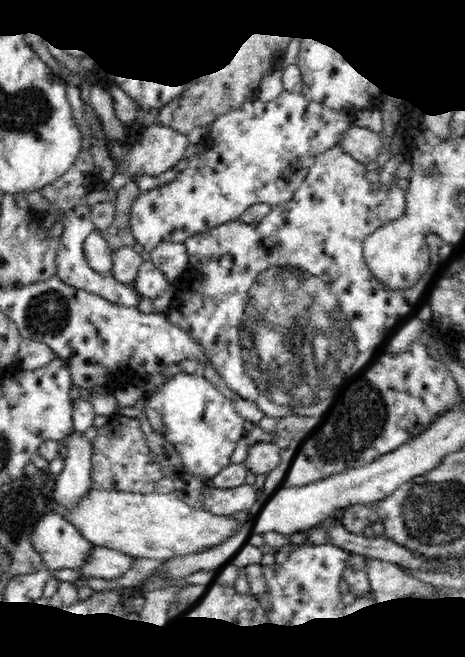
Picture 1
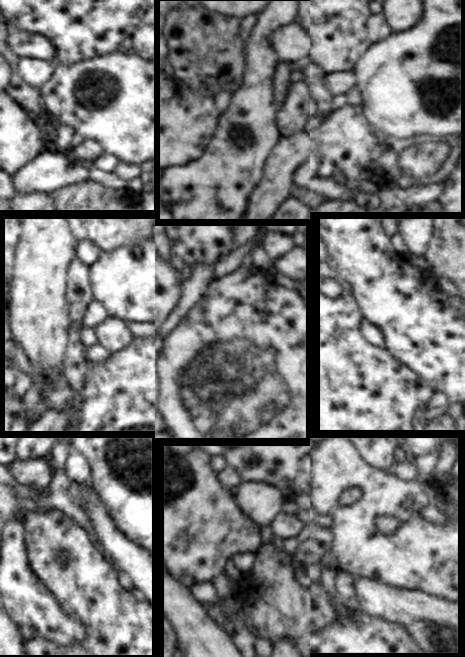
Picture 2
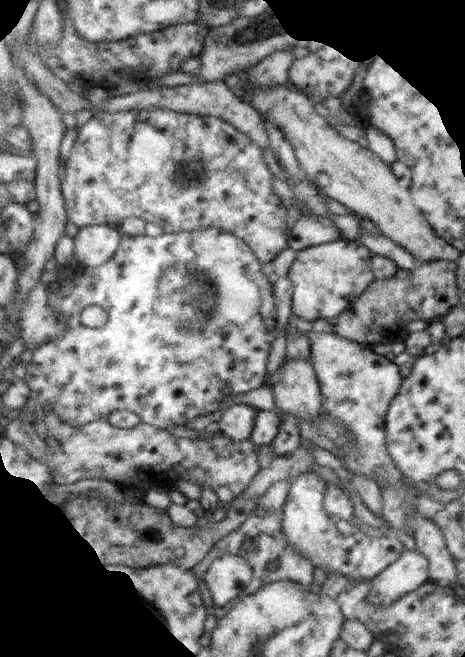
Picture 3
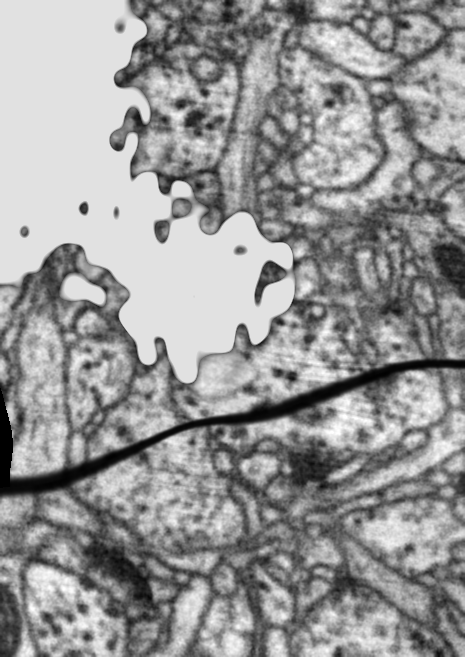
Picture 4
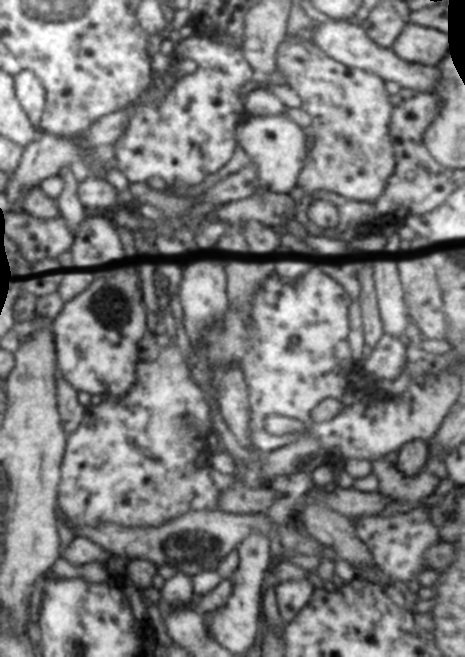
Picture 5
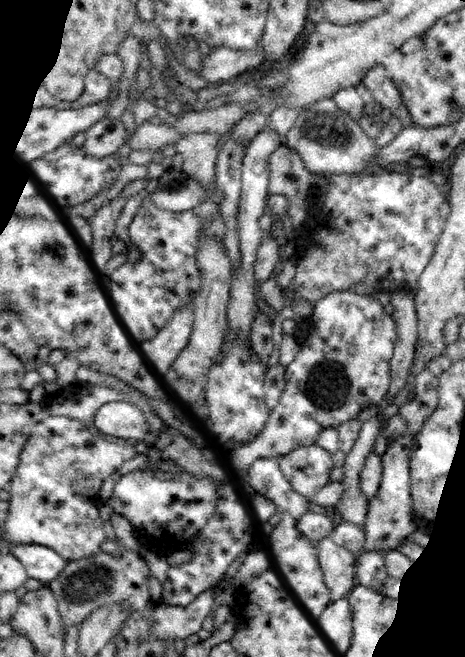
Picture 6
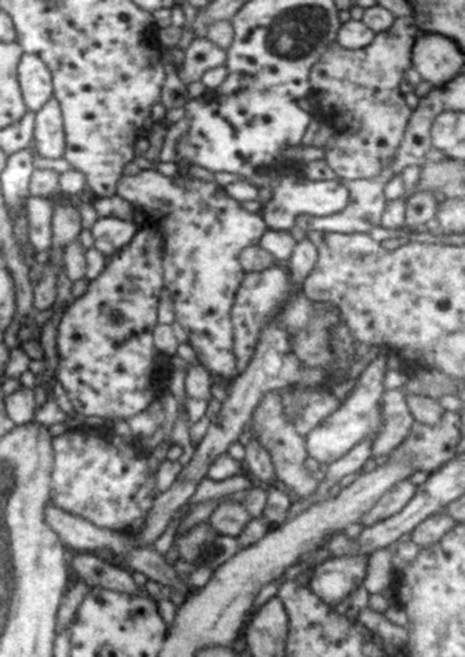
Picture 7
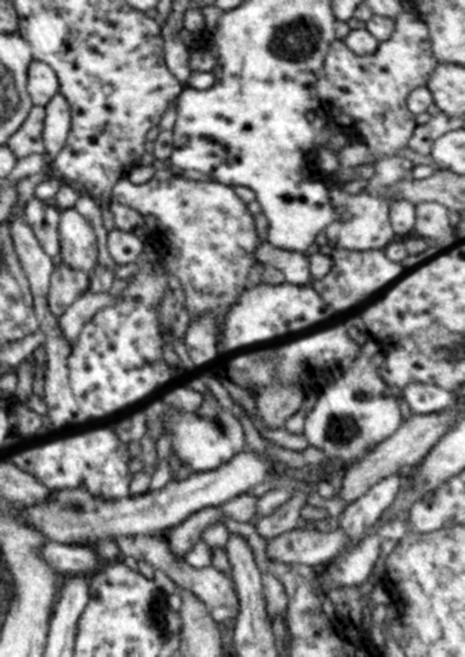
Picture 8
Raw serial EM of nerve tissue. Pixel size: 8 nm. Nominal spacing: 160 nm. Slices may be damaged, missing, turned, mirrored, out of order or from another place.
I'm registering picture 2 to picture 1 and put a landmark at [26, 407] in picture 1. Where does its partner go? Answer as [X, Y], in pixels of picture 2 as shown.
[137, 116]

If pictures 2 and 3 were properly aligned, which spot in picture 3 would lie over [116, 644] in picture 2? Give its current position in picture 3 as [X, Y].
[69, 32]

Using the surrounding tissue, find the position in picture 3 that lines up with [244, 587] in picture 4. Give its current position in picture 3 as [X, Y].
[25, 163]

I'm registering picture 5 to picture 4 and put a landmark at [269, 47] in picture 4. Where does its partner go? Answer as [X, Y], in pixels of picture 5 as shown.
[268, 45]

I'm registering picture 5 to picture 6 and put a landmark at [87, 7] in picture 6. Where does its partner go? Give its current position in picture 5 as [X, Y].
[460, 599]

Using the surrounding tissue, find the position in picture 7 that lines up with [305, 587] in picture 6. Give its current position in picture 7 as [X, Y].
[74, 117]

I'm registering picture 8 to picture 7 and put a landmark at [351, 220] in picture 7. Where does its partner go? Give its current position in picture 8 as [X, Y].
[359, 234]

